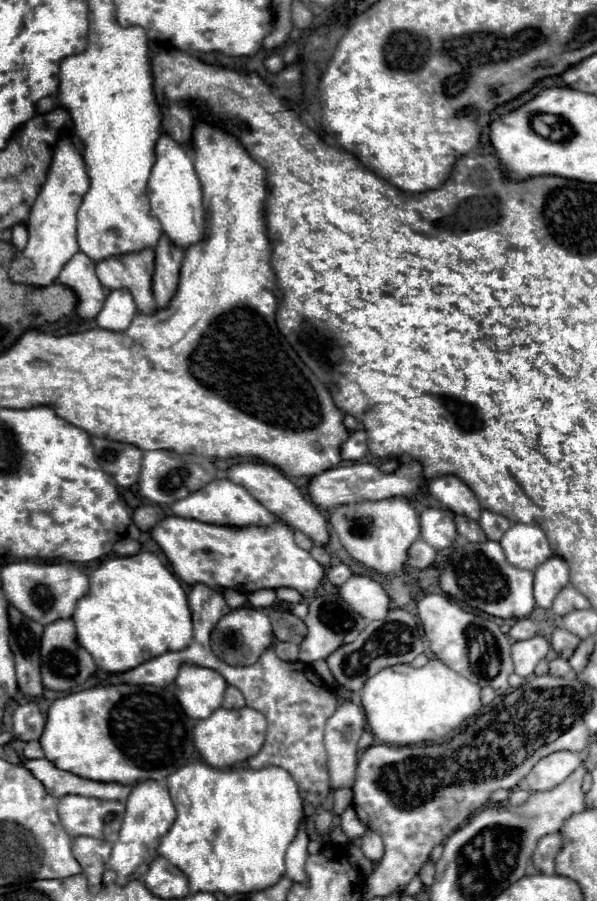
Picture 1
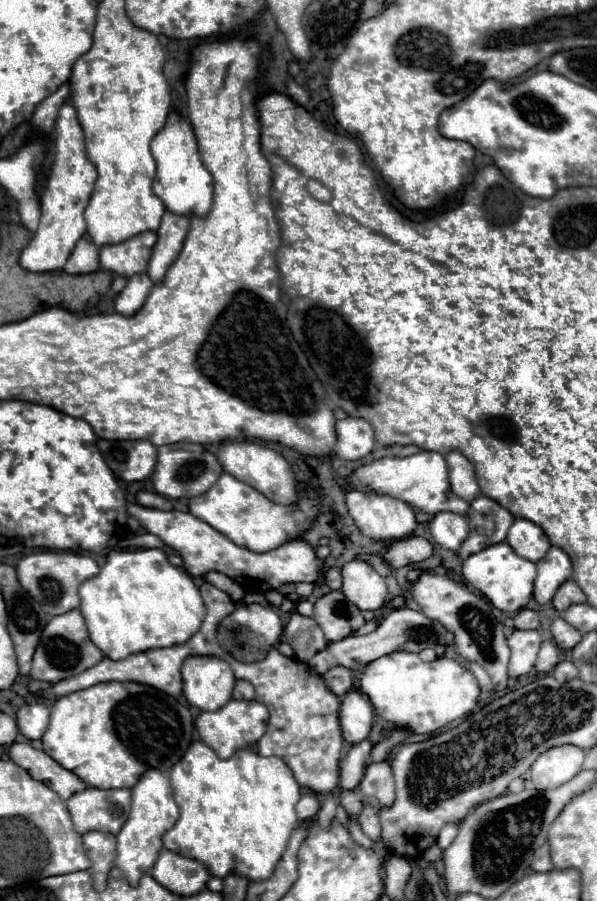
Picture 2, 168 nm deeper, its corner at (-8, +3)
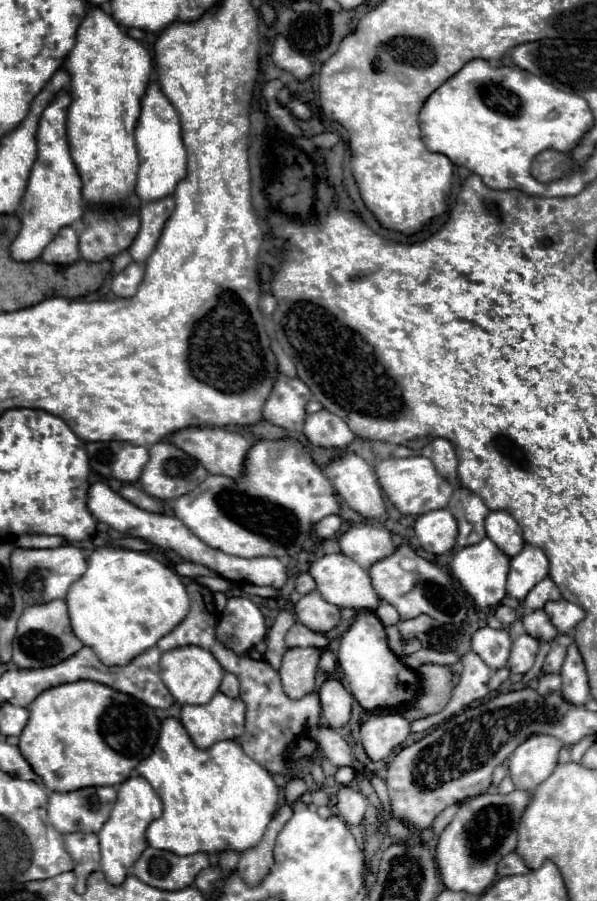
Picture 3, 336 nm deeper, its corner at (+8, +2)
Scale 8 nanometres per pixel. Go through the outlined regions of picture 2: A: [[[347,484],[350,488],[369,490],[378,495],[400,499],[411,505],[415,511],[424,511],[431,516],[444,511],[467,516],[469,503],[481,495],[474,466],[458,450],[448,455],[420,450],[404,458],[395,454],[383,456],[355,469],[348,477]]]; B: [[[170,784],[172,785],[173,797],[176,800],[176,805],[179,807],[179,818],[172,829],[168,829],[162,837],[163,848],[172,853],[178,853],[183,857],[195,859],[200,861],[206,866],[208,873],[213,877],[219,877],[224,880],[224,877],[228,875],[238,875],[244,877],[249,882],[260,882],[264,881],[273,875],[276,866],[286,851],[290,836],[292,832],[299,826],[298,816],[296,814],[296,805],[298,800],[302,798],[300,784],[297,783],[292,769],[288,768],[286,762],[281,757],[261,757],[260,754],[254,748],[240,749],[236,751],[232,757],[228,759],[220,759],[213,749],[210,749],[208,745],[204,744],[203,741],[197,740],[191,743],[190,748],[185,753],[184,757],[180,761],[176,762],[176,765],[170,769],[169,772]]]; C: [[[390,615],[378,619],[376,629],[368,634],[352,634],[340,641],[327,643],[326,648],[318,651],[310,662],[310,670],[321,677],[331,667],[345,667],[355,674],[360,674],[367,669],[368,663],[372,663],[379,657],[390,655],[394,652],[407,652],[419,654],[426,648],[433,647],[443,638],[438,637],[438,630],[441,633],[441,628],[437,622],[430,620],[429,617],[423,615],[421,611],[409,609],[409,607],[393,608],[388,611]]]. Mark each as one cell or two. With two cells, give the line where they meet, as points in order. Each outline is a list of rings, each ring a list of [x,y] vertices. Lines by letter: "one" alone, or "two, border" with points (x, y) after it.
A: two, border (445, 455), (450, 489), (468, 504)
B: one
C: one

